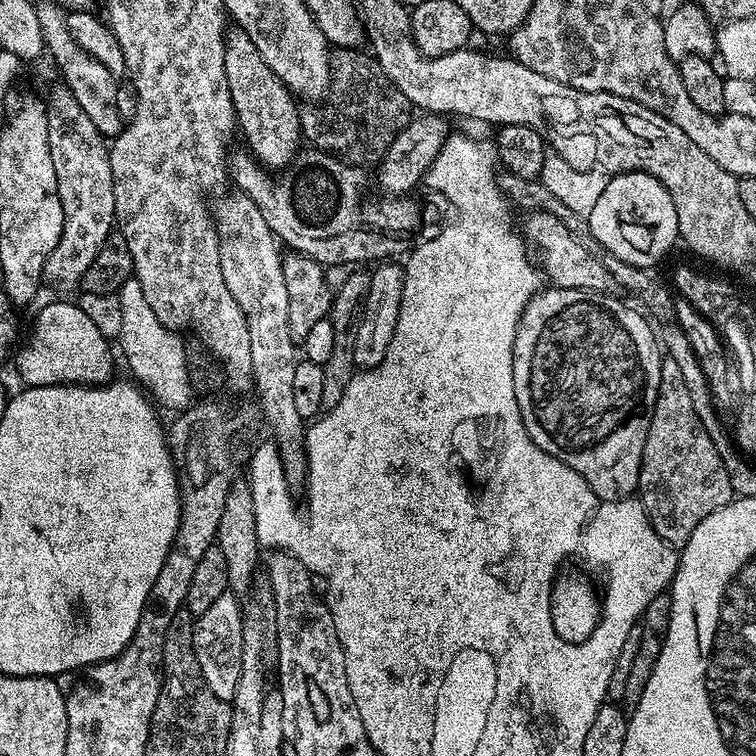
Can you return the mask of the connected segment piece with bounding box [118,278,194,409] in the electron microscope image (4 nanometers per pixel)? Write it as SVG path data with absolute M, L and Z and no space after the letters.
M135 278L126 281L118 295L122 302L122 330L118 337L118 348L120 344L129 370L136 375L135 383L161 409L171 404L191 405L194 395L187 380L186 362L183 361L183 339L154 318L154 310L150 310L150 302L146 302L140 283Z

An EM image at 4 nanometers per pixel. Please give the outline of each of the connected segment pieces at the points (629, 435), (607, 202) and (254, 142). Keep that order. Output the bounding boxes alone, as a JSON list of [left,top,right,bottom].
[[514,287,662,500],[586,172,680,269],[224,26,302,170]]

